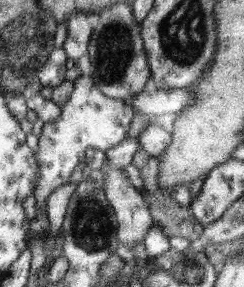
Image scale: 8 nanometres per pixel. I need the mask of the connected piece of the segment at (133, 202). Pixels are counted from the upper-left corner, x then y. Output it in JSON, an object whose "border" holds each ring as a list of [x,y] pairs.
{"border":[[[104,162],[101,167],[104,173],[104,192],[113,207],[118,221],[117,240],[133,251],[133,245],[145,242],[146,233],[154,224],[146,199],[130,183],[128,173]]]}

